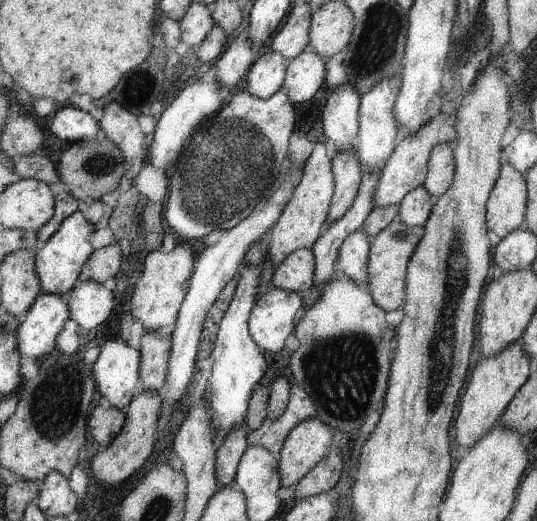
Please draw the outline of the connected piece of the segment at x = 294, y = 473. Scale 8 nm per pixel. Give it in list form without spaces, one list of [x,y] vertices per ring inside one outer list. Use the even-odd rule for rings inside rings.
[[[318,418],[301,420],[287,434],[280,451],[280,467],[282,472],[282,486],[291,487],[298,485],[301,479],[305,478],[319,462],[329,453],[329,445],[333,441],[330,424],[325,425]]]

